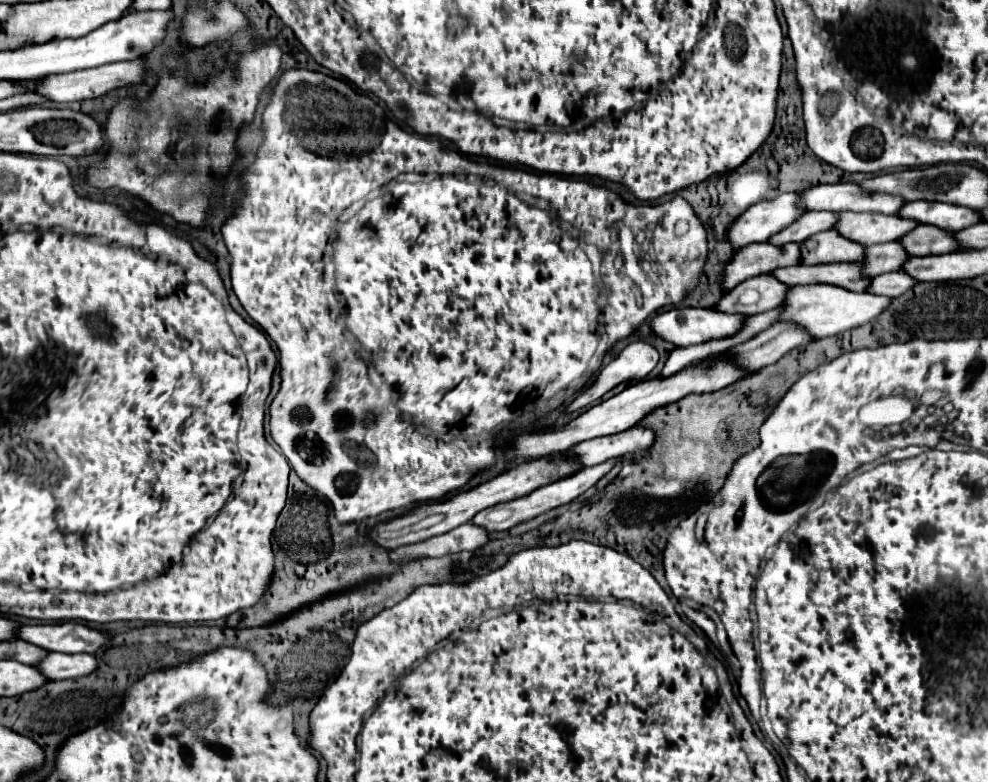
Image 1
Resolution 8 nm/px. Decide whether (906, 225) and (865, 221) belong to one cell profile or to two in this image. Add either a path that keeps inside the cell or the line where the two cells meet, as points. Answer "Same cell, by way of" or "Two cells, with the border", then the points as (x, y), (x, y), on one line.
Same cell, by way of (887, 229)

